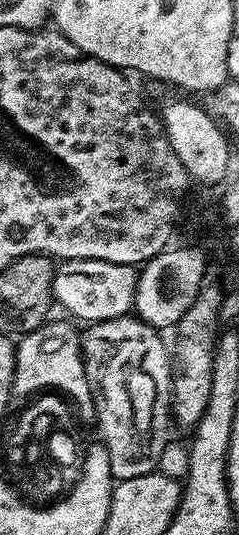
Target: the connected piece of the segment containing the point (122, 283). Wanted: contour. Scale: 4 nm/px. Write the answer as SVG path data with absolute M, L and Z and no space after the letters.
M65 259L53 271L53 299L70 313L70 318L78 317L84 323L110 321L126 316L133 309L137 275L138 270L132 265L107 263L99 259Z

